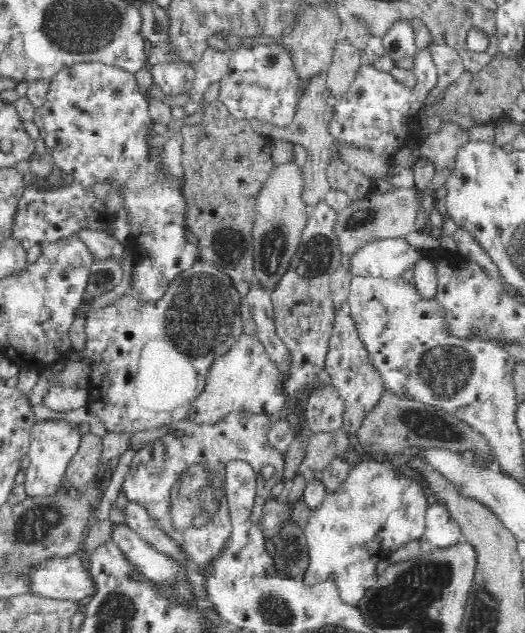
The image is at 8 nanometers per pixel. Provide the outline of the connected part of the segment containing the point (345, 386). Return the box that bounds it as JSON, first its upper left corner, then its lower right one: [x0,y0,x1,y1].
[324,308,384,435]

